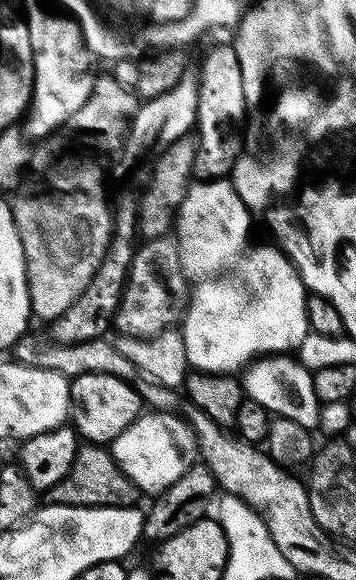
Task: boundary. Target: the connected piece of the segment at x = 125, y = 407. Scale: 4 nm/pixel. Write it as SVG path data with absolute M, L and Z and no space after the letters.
M85 372L71 377L68 418L73 429L90 444L113 442L115 436L133 422L143 409L142 398L132 387L134 386L129 381L112 374Z

